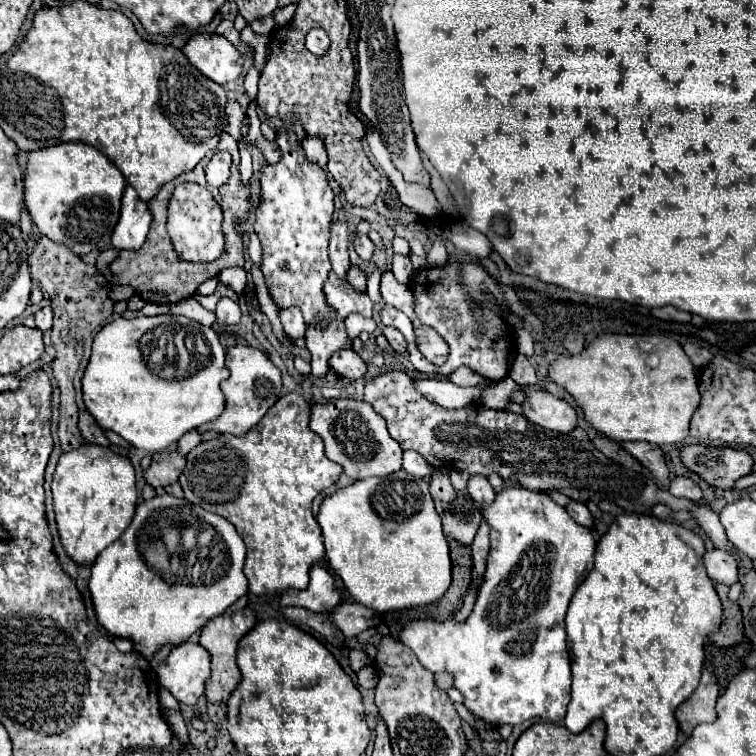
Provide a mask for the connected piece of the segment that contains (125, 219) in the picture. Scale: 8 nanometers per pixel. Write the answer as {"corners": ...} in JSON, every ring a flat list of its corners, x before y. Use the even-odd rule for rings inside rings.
{"corners":[[126,186,124,196,122,196,122,208,120,208,120,218,118,224,114,226,112,232,112,246,118,250,138,250,142,248,148,228,150,228,152,216,146,206,134,192,134,188]]}

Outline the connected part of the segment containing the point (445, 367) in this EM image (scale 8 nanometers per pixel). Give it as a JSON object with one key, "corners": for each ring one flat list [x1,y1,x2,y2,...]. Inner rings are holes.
{"corners":[[458,260,458,262,448,262,442,268,430,268,430,270,418,272,414,276,414,296,416,296,414,310,416,310,418,318,426,326,432,326,434,330,438,330,442,334,442,338,448,342,448,346,450,346,450,356,448,356,446,364,442,364,442,366,430,364,426,360,426,356,422,356,418,352,418,346,416,346,414,336,410,332,412,330,410,328,410,320,406,320,406,316,402,312,398,312,392,306,384,306,382,308,382,322,386,326,398,328,404,334,404,338,408,342,410,360,412,360,412,364,414,364,414,368,418,372,422,372,422,374,450,376,456,368,468,366,470,370,486,376,488,380,498,382,498,380,506,378,506,374,508,374,508,362,510,362,510,356,512,356,512,346,506,340,504,330,508,330,508,326,504,324,498,306,488,304,482,298,482,290,490,290,492,296,498,300,498,304,502,308,508,308,508,304,500,296,500,290,496,286,496,282,484,270,480,270,476,264,460,262],[458,264,460,264,460,270,458,270],[466,294,472,294,474,298,482,300,482,314,476,316,476,314,470,312,470,306,466,304]]}

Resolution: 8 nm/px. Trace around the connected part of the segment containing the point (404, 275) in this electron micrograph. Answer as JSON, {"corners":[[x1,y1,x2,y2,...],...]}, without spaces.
{"corners":[[394,254,391,263,391,270,395,278,402,284,408,282,408,278,410,278,414,271,409,256,403,256,400,254]]}

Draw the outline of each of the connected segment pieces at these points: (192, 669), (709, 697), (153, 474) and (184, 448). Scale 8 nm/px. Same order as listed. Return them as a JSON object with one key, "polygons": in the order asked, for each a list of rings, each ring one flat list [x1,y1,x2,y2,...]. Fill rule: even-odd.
{"polygons":[[[198,642,180,644,158,668,158,678,178,702,196,704,204,694,204,682,210,678,210,652]],[[702,670,702,678,694,694,676,708,676,720,678,720,680,732,690,736,694,726,702,722,714,722,716,720,714,706,718,696,720,696,720,688,718,688,716,676,708,670]],[[178,452,154,454,150,468,144,472,144,478,154,488,158,488,158,486,164,488,168,484,178,482,178,476,182,474,184,466,186,466,186,458,180,456]],[[190,430,190,432,186,432,180,440,178,440,178,452,182,452,182,454,188,454,194,446,198,446,200,444,200,434,196,432,196,430]]]}

